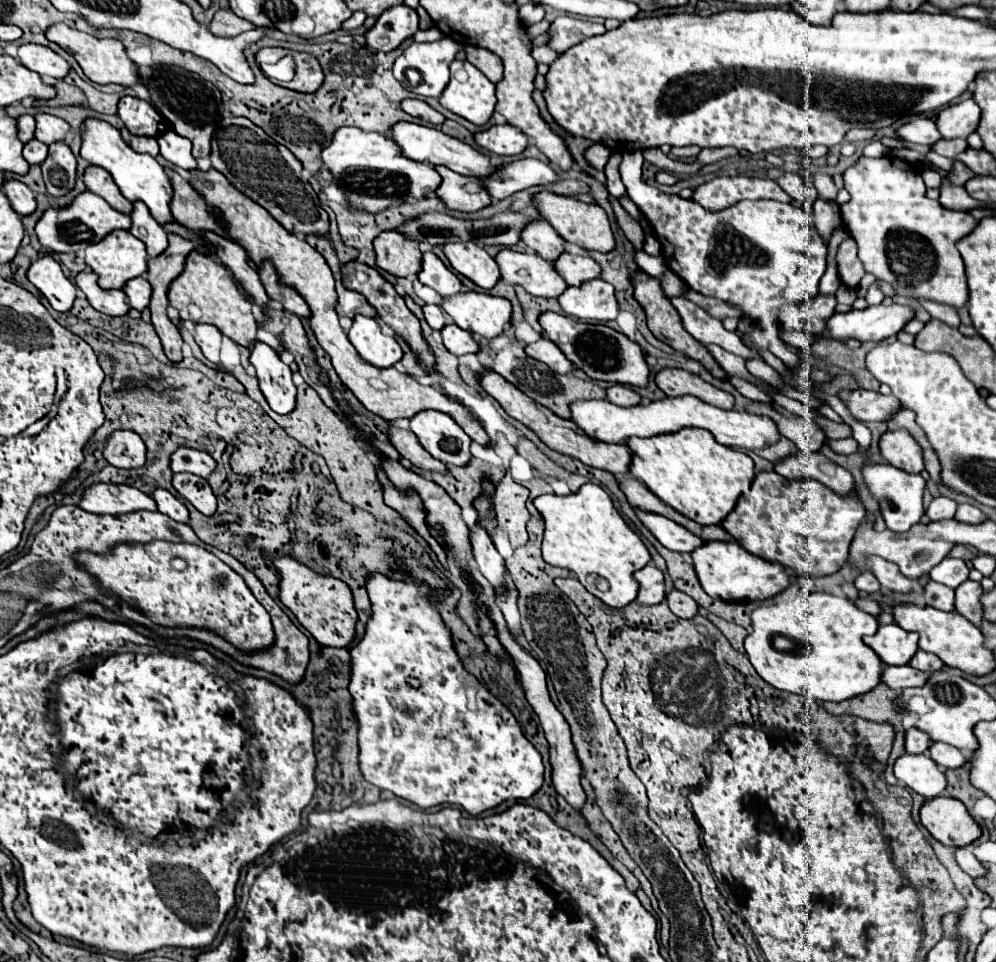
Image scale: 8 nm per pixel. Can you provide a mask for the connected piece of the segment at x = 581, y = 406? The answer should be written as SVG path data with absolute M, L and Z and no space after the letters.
M682 395L676 399L662 401L644 401L634 407L618 407L610 401L576 401L570 405L572 421L588 435L606 443L624 443L630 437L654 437L664 433L676 433L684 427L706 429L714 435L714 439L726 447L740 449L762 449L778 441L780 433L772 419L750 415L746 411L724 411L714 405L702 403L698 397Z

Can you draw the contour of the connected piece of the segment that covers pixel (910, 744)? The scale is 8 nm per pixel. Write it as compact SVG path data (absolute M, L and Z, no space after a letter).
M910 729L906 731L906 753L926 753L930 749L932 741L928 733L922 733L920 729Z

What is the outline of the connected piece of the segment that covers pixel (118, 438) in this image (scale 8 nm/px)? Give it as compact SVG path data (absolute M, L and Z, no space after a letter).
M118 429L108 435L104 459L120 469L138 469L146 463L146 445L134 431Z

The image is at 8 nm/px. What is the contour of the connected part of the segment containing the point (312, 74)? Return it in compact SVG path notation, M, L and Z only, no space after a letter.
M294 51L292 55L296 61L296 75L284 87L298 91L298 93L314 93L324 81L324 73L322 73L318 59L310 53L296 53Z

